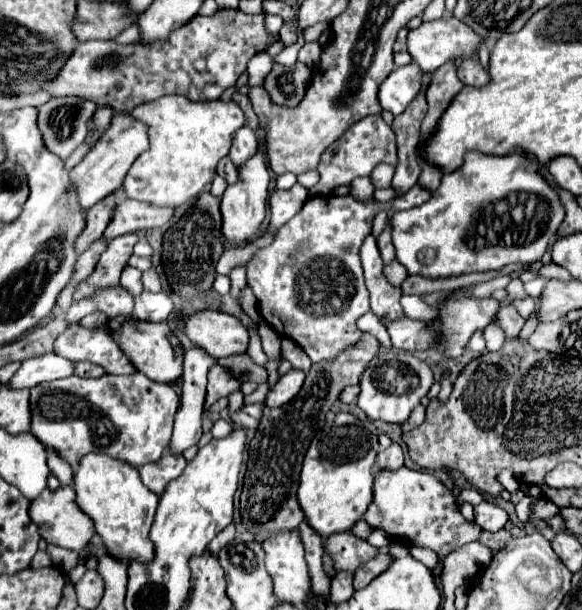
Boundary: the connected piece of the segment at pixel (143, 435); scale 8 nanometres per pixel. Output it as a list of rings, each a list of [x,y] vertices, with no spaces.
[[[141,373],[125,377],[103,375],[99,379],[71,375],[31,389],[31,433],[45,447],[59,451],[71,467],[91,451],[119,457],[141,467],[157,461],[167,449],[177,407],[179,397],[171,385],[151,381]]]

